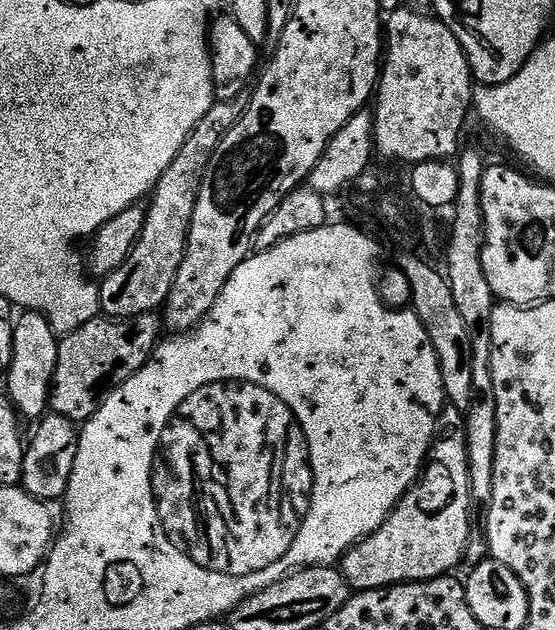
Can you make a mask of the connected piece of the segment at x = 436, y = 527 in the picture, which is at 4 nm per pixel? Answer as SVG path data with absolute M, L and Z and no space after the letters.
M447 413L442 416L441 423L441 443L443 439L451 452L441 456L439 463L432 462L420 474L403 495L403 500L389 513L381 529L356 543L343 556L343 579L352 592L376 591L382 587L395 587L398 583L424 583L427 579L439 579L443 575L451 575L454 567L464 562L473 534L473 492L464 451L465 419L462 414Z

